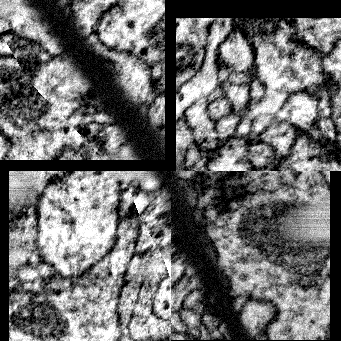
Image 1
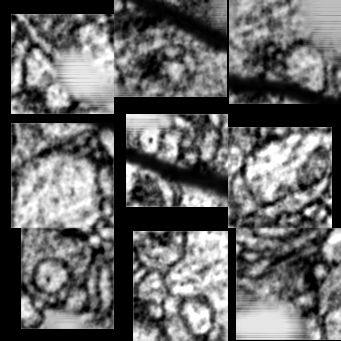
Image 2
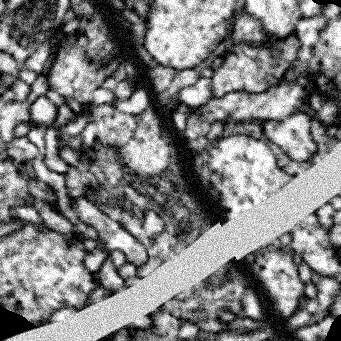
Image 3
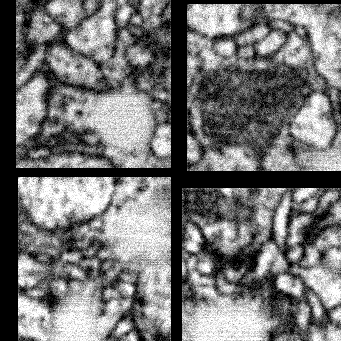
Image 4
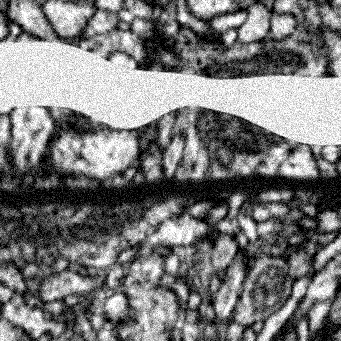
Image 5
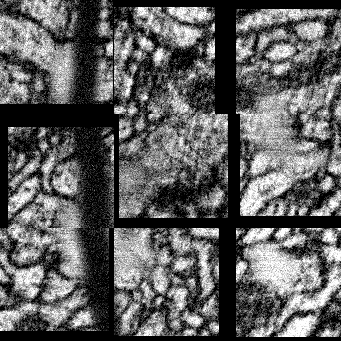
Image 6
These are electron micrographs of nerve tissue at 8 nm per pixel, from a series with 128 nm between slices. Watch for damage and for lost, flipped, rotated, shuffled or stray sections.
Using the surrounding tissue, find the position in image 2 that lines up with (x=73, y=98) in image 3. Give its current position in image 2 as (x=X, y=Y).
(x=87, y=262)

